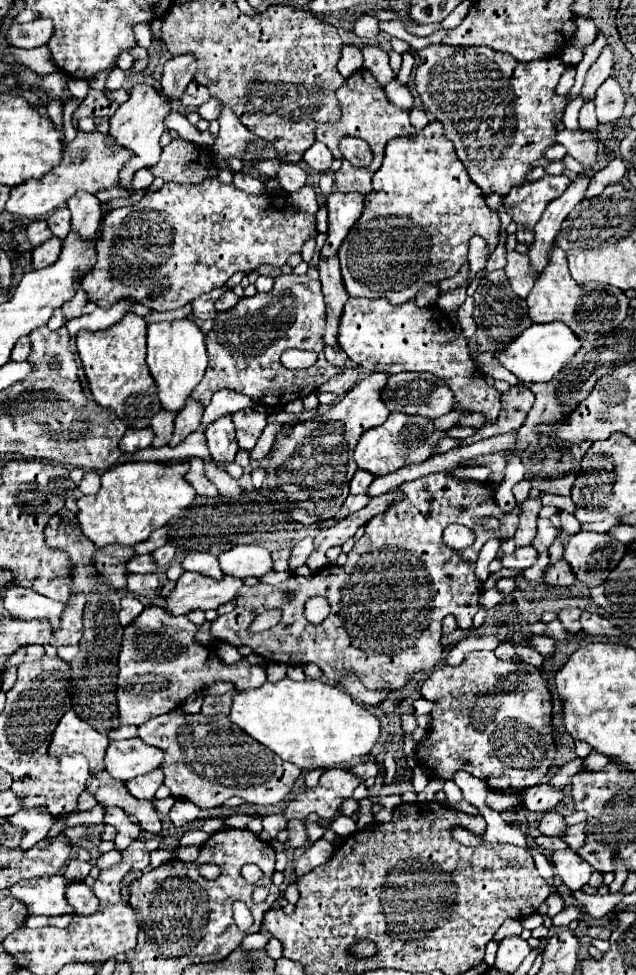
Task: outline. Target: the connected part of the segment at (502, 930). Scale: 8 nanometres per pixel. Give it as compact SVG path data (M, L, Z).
M509 919L509 921L505 921L505 923L497 929L497 933L495 933L493 941L499 945L505 937L519 937L519 935L521 935L521 931L523 931L521 921L519 921L519 919Z

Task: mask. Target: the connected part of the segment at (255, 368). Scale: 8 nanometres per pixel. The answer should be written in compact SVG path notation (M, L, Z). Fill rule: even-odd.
M279 275L275 279L273 293L257 293L243 297L233 309L217 313L213 329L205 335L205 347L209 355L207 379L191 393L203 407L209 405L213 393L231 389L235 393L249 395L255 403L281 409L295 399L303 399L317 391L319 385L333 375L343 373L341 367L333 367L323 357L323 331L325 331L325 303L321 283L307 275ZM285 349L317 351L319 361L301 371L285 369L279 361Z

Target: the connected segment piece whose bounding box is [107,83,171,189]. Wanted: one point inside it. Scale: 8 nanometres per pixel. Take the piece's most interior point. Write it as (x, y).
(137, 125)

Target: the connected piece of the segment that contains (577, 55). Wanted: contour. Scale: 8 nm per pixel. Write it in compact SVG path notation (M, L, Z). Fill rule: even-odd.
M568 45L564 48L560 59L563 61L563 63L565 63L566 66L575 67L583 59L583 53L576 47Z

